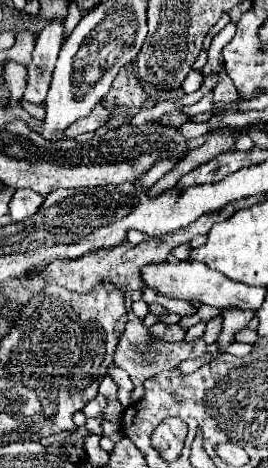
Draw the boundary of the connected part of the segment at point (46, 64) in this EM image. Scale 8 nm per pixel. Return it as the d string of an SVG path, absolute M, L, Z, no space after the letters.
M51 19L45 25L45 29L39 33L33 51L33 63L27 67L29 79L27 79L27 89L23 99L27 99L29 103L45 101L51 73L55 69L55 61L61 45L63 45L63 19Z

